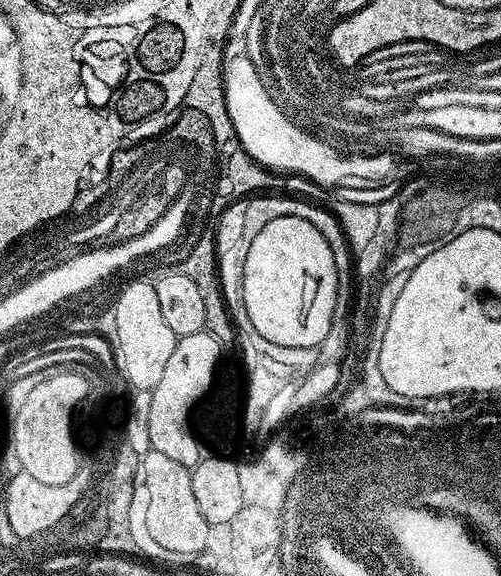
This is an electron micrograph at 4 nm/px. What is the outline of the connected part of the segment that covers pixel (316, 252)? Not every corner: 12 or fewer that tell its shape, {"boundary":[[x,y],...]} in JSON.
{"boundary":[[277,218],[246,246],[245,311],[283,349],[322,346],[325,236]]}

